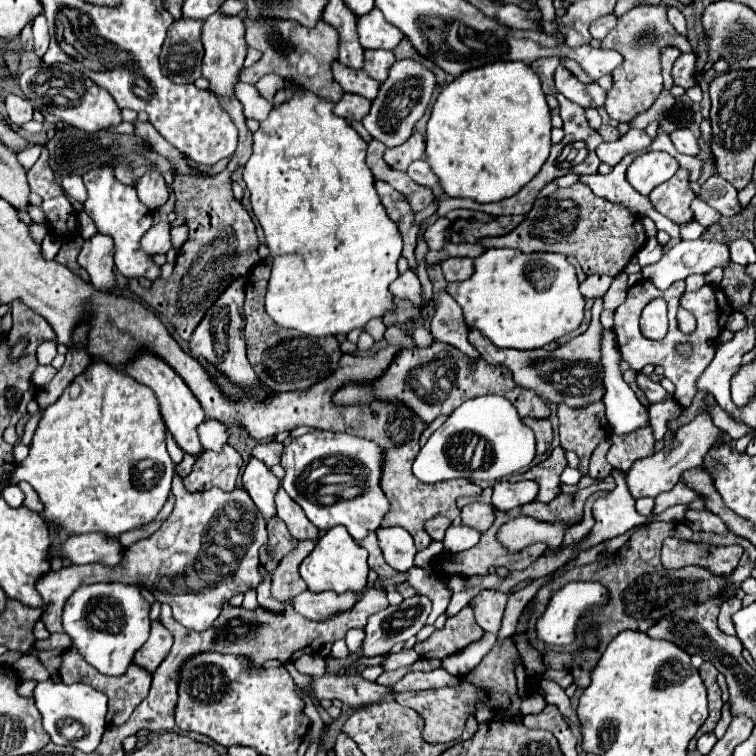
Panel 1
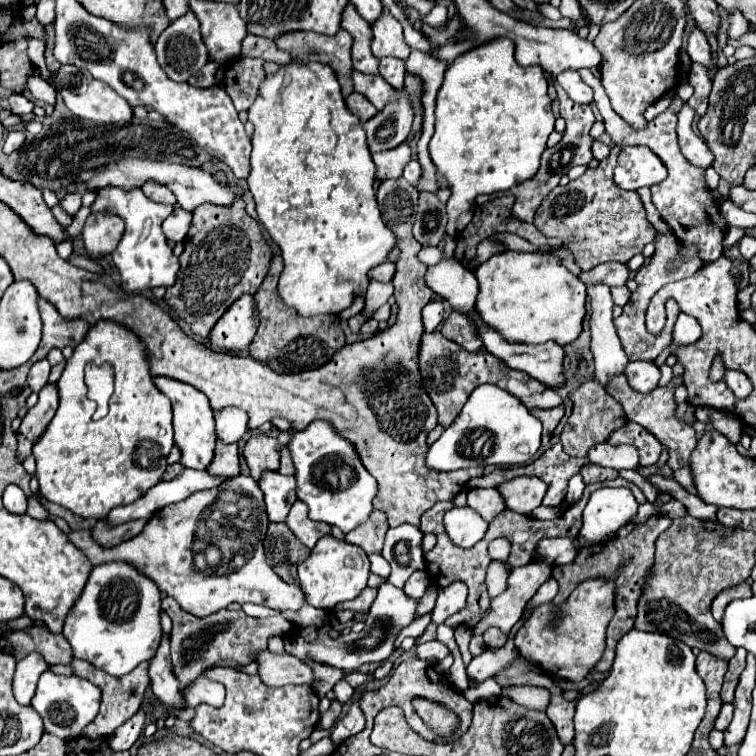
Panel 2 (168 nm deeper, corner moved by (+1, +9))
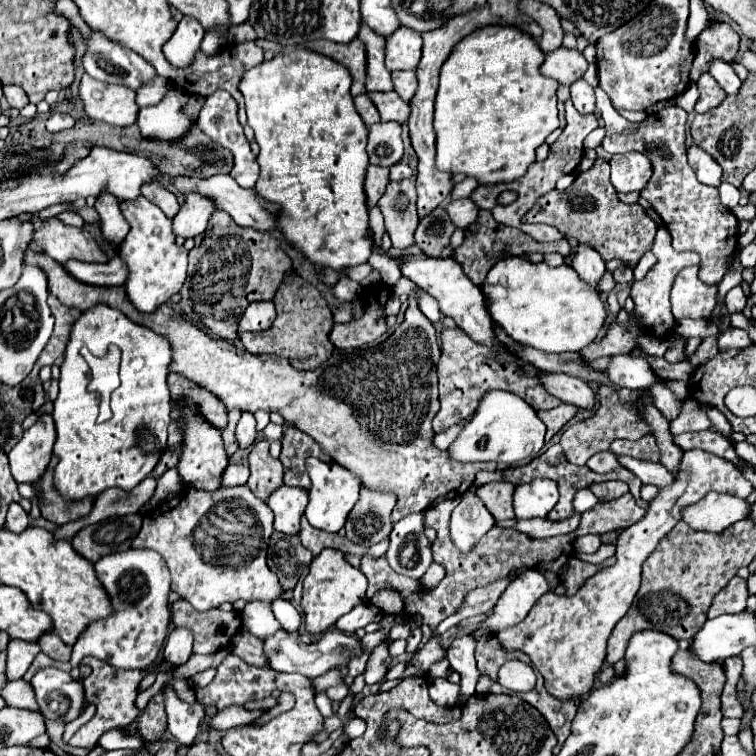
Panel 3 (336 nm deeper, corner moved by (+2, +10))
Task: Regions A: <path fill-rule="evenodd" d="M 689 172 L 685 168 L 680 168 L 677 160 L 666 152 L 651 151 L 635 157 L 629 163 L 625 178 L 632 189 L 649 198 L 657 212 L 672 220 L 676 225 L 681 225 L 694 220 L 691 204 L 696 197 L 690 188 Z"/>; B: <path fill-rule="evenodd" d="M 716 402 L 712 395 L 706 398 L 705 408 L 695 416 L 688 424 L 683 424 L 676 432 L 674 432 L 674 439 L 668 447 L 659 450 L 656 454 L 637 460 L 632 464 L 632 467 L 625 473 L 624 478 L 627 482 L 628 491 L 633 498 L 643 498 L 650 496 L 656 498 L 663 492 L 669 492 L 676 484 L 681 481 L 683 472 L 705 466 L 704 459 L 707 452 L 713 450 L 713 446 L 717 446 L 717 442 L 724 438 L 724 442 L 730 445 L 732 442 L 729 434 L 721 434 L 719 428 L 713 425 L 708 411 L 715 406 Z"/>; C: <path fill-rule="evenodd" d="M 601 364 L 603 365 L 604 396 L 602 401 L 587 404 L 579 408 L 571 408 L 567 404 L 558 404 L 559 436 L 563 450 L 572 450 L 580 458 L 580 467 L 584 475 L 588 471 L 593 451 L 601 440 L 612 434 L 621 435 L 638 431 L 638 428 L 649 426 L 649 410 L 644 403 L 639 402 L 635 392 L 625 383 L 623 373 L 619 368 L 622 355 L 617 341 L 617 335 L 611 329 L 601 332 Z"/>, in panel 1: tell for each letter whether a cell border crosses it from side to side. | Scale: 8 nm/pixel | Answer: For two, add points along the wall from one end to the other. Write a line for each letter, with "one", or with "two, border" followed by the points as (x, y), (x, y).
A: two, border (679, 167), (663, 182), (648, 196)
B: one
C: two, border (602, 401), (605, 417), (612, 433)

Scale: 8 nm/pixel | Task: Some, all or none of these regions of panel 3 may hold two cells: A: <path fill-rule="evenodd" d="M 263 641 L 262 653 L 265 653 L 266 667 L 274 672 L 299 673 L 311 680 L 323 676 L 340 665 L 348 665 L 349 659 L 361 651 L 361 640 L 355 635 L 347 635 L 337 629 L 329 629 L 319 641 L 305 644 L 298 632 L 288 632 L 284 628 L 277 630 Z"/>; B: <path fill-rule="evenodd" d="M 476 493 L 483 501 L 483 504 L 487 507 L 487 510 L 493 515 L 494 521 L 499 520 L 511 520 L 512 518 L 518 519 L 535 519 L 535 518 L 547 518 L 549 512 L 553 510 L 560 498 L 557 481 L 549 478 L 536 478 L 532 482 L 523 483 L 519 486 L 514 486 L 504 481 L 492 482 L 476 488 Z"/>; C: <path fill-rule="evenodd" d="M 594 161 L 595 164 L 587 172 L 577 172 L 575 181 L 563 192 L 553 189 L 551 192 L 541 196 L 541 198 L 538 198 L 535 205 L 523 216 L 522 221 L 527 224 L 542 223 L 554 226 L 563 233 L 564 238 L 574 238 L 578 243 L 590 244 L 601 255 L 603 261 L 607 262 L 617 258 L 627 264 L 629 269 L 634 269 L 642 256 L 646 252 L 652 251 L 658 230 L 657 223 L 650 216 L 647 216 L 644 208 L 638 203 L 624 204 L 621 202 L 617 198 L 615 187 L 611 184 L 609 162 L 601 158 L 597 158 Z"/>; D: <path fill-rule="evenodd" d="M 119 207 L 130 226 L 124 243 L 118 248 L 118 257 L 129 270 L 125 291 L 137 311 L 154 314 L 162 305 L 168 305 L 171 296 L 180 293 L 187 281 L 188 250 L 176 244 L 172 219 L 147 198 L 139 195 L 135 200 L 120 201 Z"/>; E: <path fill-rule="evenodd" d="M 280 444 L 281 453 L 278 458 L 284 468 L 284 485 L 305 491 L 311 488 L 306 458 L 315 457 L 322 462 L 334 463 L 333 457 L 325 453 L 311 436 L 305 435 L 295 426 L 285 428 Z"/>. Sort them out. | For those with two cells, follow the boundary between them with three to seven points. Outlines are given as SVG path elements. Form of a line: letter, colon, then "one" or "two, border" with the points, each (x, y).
A: one
B: two, border (516, 486), (513, 490), (511, 502), (515, 517)
C: one
D: one
E: one

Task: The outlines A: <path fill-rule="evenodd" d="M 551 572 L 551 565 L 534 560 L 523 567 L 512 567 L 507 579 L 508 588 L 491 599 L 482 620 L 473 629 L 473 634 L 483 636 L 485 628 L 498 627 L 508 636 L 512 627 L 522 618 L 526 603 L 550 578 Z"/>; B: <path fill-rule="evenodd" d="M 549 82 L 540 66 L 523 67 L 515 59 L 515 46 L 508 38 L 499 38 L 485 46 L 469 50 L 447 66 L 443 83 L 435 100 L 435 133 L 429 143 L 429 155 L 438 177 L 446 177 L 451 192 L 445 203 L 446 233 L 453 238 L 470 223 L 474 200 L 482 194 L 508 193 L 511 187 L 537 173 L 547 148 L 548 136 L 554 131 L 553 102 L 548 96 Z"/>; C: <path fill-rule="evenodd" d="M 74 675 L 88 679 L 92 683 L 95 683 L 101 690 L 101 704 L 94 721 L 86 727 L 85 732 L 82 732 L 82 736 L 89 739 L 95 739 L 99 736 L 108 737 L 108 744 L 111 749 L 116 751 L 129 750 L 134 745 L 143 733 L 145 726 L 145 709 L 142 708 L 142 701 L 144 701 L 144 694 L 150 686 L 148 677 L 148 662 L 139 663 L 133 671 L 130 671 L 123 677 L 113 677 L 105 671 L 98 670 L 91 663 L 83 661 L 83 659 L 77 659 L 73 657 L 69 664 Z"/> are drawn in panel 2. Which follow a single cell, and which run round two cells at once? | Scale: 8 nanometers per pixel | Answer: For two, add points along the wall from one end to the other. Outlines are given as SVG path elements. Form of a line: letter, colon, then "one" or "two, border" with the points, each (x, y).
A: one
B: one
C: two, border (141, 707), (125, 721), (108, 737)

